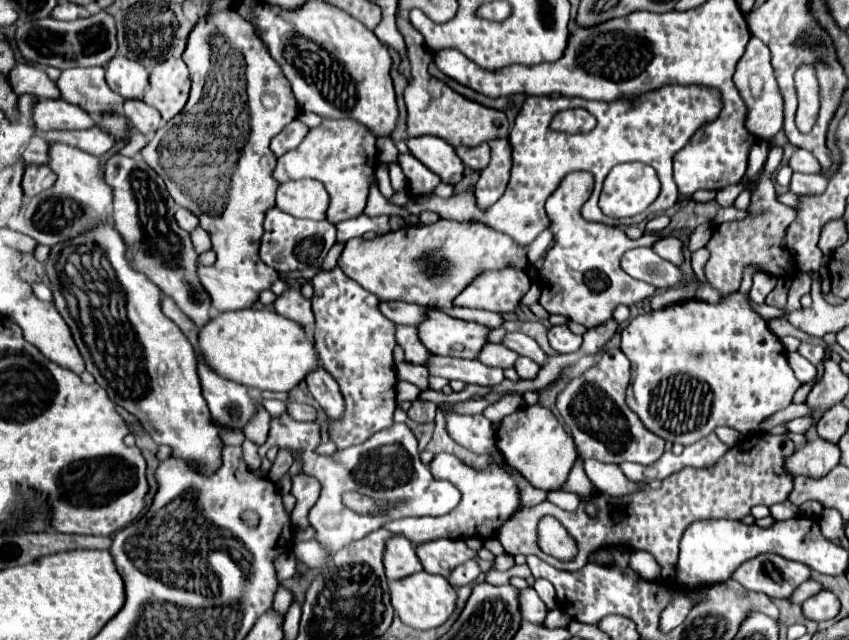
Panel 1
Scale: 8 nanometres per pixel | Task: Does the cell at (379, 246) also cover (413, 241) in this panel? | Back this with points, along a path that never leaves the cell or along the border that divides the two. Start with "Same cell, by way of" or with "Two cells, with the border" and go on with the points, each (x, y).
Same cell, by way of (379, 248)

